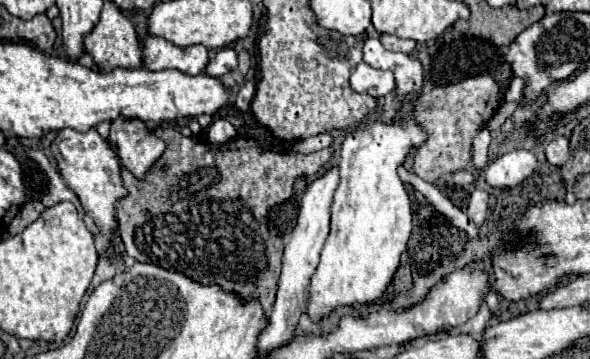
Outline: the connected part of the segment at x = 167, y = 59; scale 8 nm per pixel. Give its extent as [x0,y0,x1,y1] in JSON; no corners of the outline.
[142,36,208,74]

